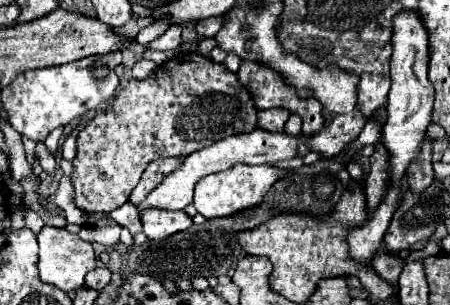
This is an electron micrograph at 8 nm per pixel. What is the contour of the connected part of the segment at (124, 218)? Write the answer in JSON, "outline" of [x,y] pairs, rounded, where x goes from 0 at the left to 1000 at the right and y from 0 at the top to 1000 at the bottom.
{"outline":[[[282,659],[276,672],[244,698],[211,698],[198,705],[193,731],[200,738],[200,731],[211,731],[227,718],[249,718],[249,725],[258,725],[267,741],[282,744],[293,774],[316,757],[304,675],[289,659]]]}

